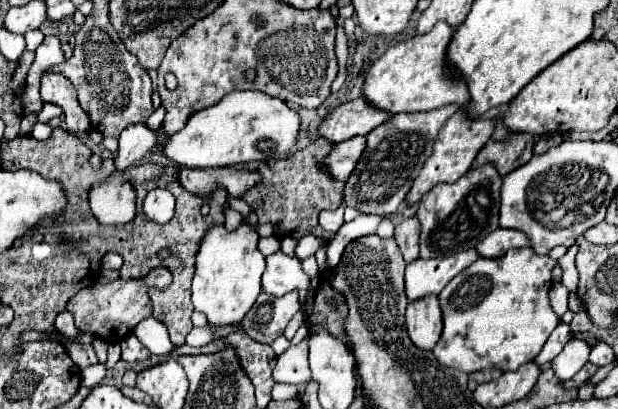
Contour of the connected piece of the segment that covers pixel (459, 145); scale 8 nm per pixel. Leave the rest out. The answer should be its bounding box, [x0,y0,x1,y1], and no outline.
[406,109,494,207]

